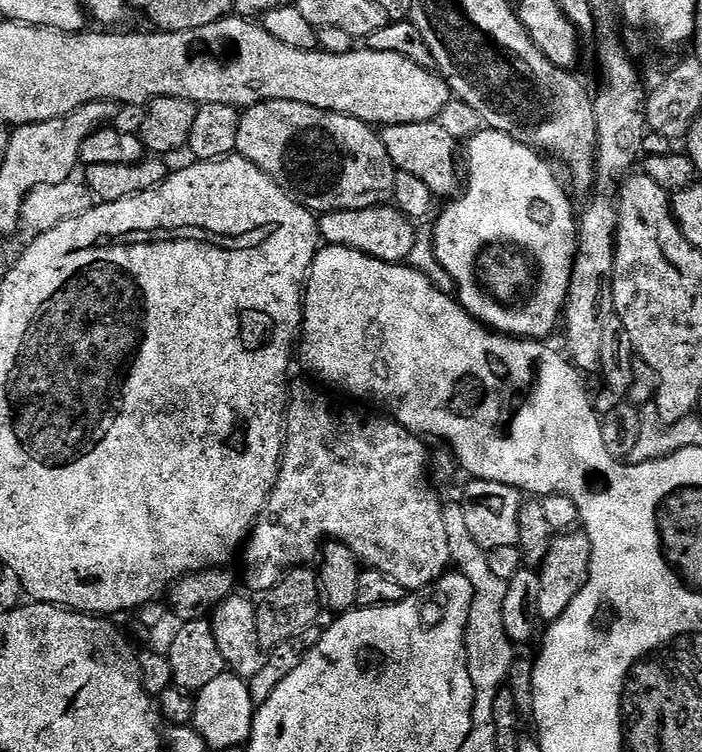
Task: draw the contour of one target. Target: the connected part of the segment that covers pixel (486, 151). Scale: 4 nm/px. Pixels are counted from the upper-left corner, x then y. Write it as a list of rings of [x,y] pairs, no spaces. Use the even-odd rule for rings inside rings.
[[[481,130],[467,141],[468,160],[466,156],[466,183],[462,191],[455,198],[449,199],[444,209],[439,209],[435,217],[434,246],[436,247],[436,257],[438,262],[450,274],[452,284],[454,285],[455,295],[458,297],[460,304],[471,314],[474,319],[480,321],[485,328],[502,332],[506,336],[514,336],[522,340],[539,340],[543,341],[544,336],[548,336],[552,331],[557,331],[564,315],[564,303],[570,290],[570,274],[572,273],[572,260],[576,257],[576,234],[578,231],[578,212],[572,209],[572,200],[568,197],[569,189],[560,185],[560,180],[556,177],[556,172],[547,164],[545,157],[537,152],[534,148],[528,148],[522,142],[510,138],[501,132],[491,130]]]

